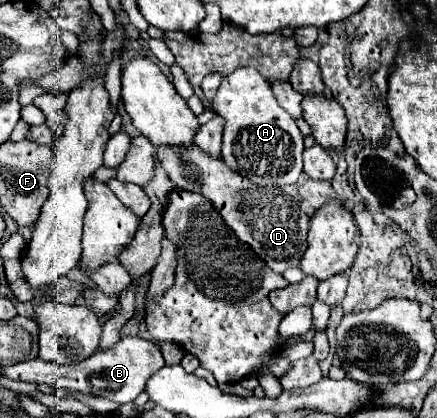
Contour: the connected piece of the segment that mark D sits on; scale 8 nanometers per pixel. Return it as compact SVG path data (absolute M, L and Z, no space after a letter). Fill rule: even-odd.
M158 145L158 161L164 165L164 171L176 189L192 191L208 199L236 237L248 243L274 273L284 273L290 267L298 267L306 249L308 215L300 211L296 197L284 193L280 187L260 187L246 177L240 177L228 169L220 157L204 153L198 145Z

